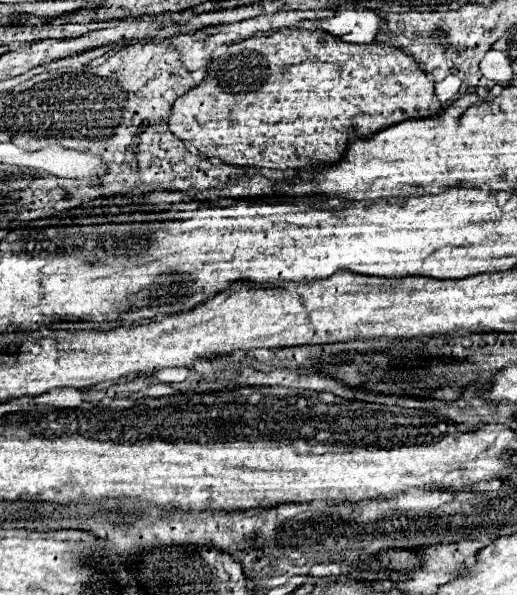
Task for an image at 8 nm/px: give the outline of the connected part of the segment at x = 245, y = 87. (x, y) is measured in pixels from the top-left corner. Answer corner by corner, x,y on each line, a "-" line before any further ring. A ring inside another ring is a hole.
286,28
286,30
274,30
268,36
252,36
246,38
242,42
234,42
228,46
228,52
220,58
212,58
208,62
208,72
206,78
192,90
188,90
184,96
176,98
174,106
172,106
172,116
170,116
170,132
180,138
180,140
188,140
192,142
200,154
204,154
206,158
218,158
224,164
232,164
232,166
246,166
246,168
274,168
274,170
288,170
288,168
312,168
318,164
330,164
330,162
338,162
352,138
358,136
370,136
390,124
402,122
402,120
410,120
410,118
428,118
428,116
436,116
442,110
442,104
438,102
436,94
434,94
434,80
430,80
414,62
412,56
404,54
402,50
394,48
394,46
386,46
380,42
372,42
372,44
350,44
344,42
324,30
298,30
298,28

